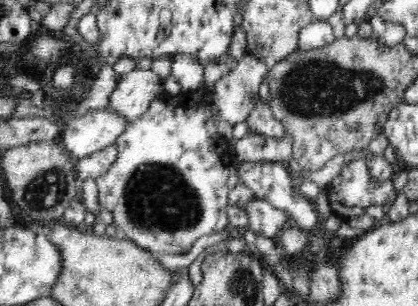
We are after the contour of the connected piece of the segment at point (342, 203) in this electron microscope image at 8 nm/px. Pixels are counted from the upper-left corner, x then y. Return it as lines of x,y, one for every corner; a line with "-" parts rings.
367,158
344,162
339,175
327,185
330,211
342,220
365,215
365,209
371,205
389,205
395,199
396,193
392,180
379,181
371,175

